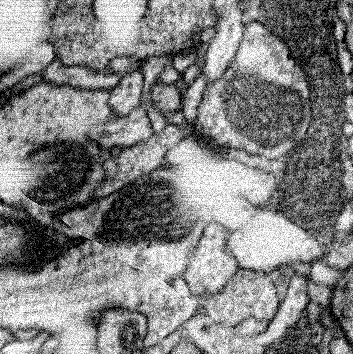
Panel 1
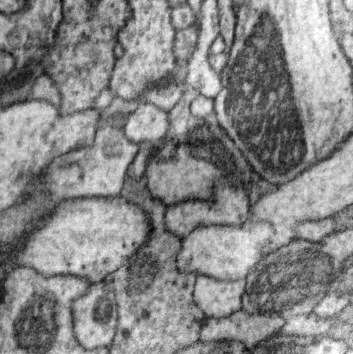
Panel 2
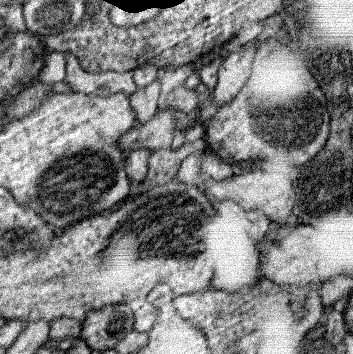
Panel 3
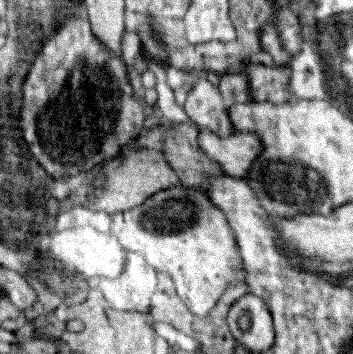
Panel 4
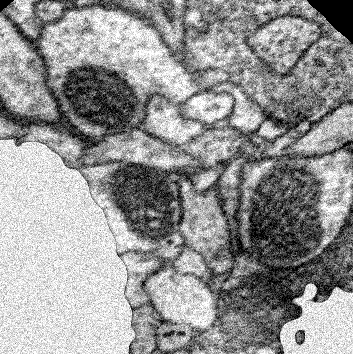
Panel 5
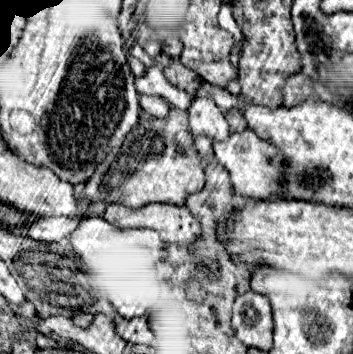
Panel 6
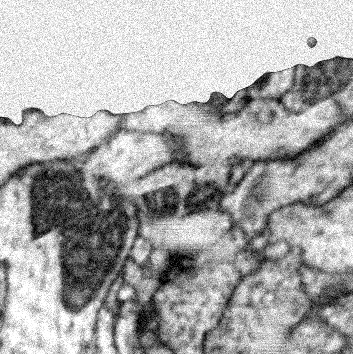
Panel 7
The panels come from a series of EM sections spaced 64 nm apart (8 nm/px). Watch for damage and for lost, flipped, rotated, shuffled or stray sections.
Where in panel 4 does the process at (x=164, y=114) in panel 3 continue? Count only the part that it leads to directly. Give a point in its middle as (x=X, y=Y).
(x=235, y=155)

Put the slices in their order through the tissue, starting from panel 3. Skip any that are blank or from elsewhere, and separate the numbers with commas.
3, 1, 5, 4, 6, 2, 7

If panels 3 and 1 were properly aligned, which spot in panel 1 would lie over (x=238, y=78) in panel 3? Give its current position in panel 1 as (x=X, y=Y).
(x=221, y=67)

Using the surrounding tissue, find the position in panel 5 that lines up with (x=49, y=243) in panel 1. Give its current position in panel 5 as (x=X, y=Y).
(x=41, y=102)

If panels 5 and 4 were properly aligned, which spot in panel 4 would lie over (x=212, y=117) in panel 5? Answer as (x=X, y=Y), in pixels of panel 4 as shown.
(x=198, y=111)

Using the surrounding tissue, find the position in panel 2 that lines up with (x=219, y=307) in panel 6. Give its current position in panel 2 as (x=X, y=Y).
(x=133, y=307)

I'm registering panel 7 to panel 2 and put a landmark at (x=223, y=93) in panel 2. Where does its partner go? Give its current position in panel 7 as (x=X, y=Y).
(x=129, y=242)

